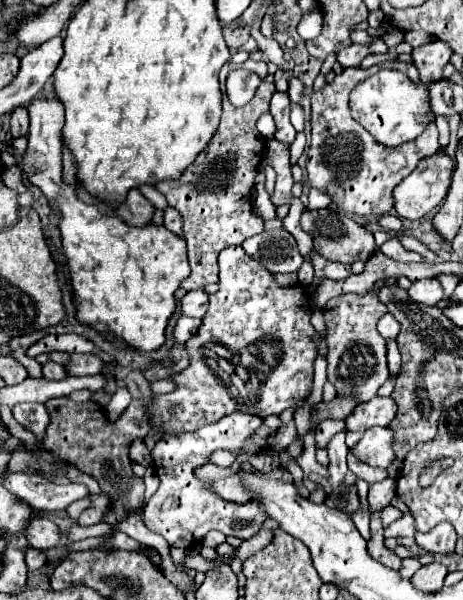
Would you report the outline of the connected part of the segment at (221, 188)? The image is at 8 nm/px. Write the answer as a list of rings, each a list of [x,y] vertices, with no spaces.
[[[246,61],[240,67],[254,71],[262,79],[254,99],[244,107],[234,107],[230,105],[228,97],[224,97],[222,119],[218,131],[208,143],[208,149],[198,153],[196,161],[188,165],[188,169],[176,181],[156,183],[156,189],[166,197],[168,205],[178,209],[184,219],[184,237],[188,241],[188,257],[192,267],[188,279],[182,281],[186,291],[216,283],[218,253],[228,245],[240,245],[246,237],[264,231],[264,219],[258,217],[252,207],[252,189],[256,185],[254,179],[258,175],[258,165],[262,163],[264,151],[264,137],[258,133],[256,121],[262,113],[270,111],[270,97],[276,87],[274,83],[266,81],[266,63]]]

